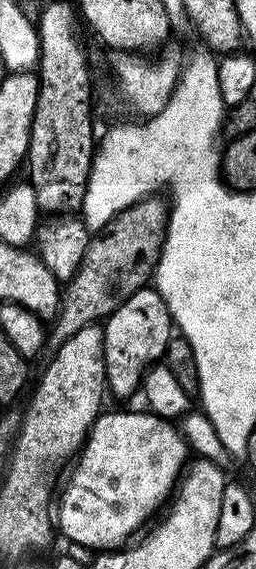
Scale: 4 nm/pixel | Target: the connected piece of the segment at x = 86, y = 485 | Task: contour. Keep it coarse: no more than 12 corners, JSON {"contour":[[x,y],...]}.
{"contour":[[102,412],[57,499],[69,543],[122,548],[174,492],[187,440]]}

